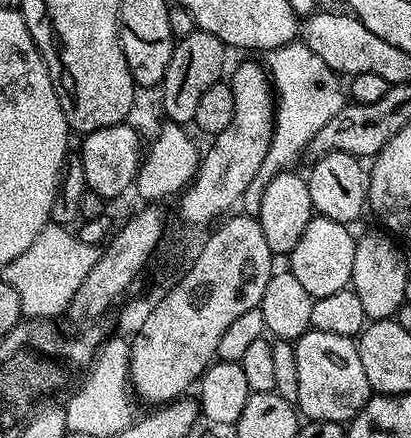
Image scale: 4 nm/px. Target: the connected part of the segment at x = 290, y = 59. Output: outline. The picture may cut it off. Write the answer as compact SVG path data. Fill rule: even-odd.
M301 40L268 51L267 69L271 85L275 91L275 113L273 116L273 135L267 156L243 199L246 211L256 212L263 200L267 184L281 170L288 170L299 154L304 155L315 132L335 116L347 104L347 94L343 89L339 74L323 62Z

